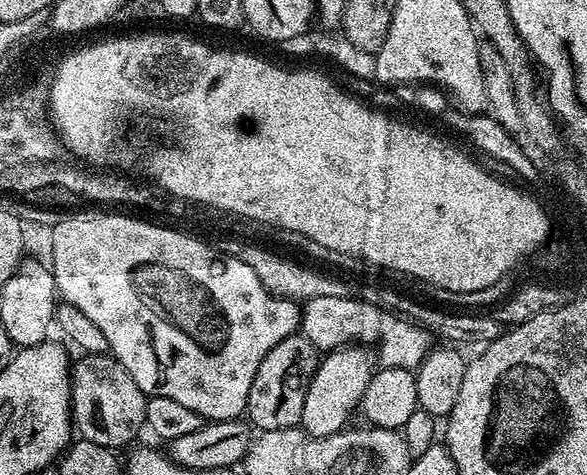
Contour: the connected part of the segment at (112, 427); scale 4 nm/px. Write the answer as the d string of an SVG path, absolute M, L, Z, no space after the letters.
M87 353L79 356L77 360L73 362L70 371L70 414L72 416L73 428L76 430L77 436L83 441L91 441L92 443L96 443L105 449L122 451L122 448L124 448L125 445L128 444L138 432L143 432L146 424L146 398L146 394L140 391L140 387L136 387L136 379L132 379L132 375L128 375L126 368L123 367L112 355L104 353Z

